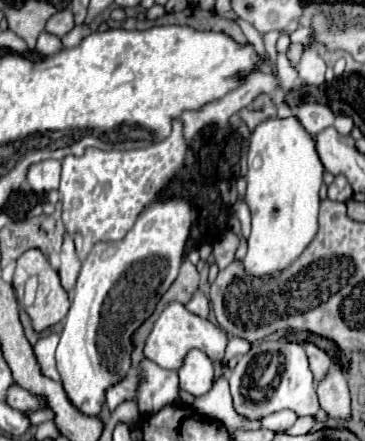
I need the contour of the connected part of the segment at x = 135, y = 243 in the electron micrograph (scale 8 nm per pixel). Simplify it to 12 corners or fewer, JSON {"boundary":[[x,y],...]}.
{"boundary":[[185,200],[83,262],[55,358],[99,416],[131,336],[175,282]]}

